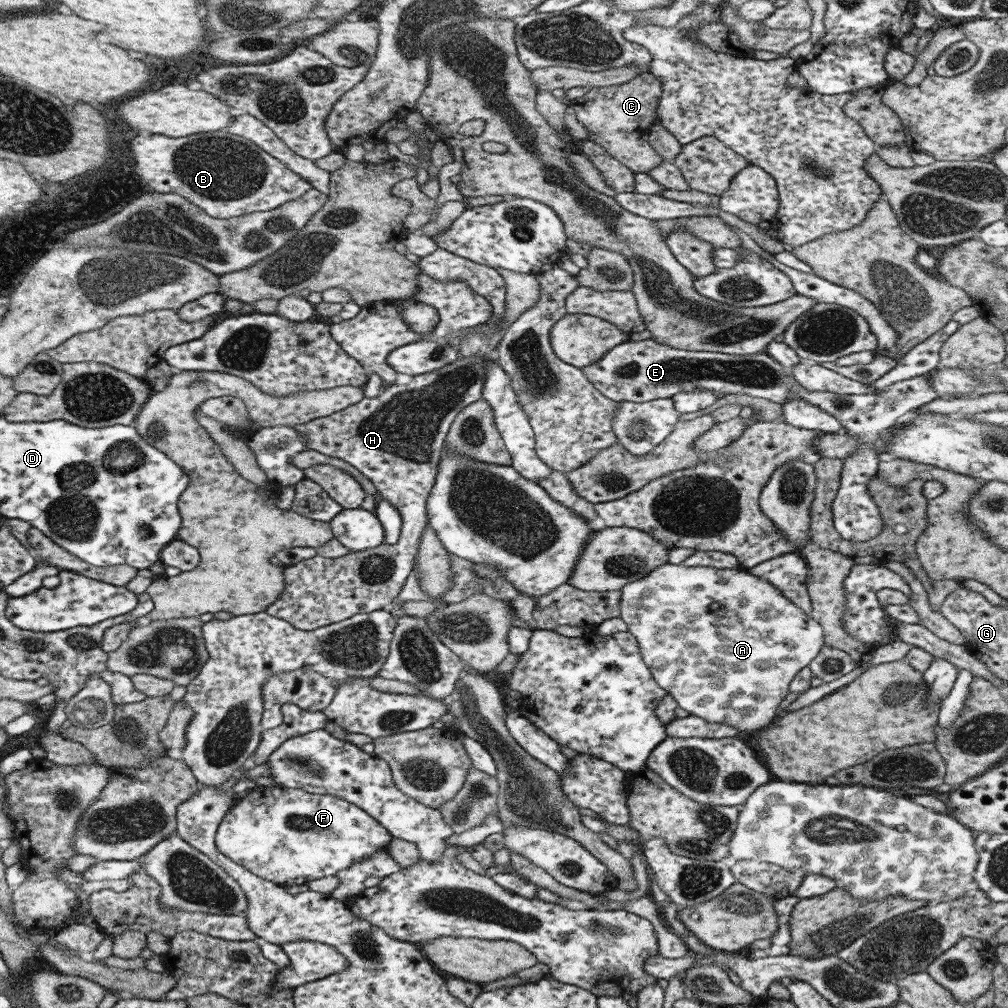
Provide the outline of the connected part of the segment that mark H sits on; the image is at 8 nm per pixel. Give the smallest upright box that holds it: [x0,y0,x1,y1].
[266,355,486,630]

